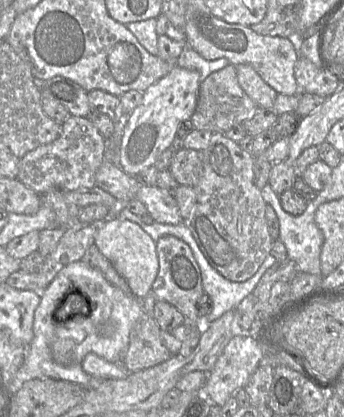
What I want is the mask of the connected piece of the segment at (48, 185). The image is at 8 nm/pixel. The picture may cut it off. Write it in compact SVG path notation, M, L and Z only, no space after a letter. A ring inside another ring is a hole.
M70 115L62 123L62 133L56 140L29 151L20 159L17 179L40 196L53 189L89 189L96 186L96 173L106 160L106 150L106 139L87 117Z

